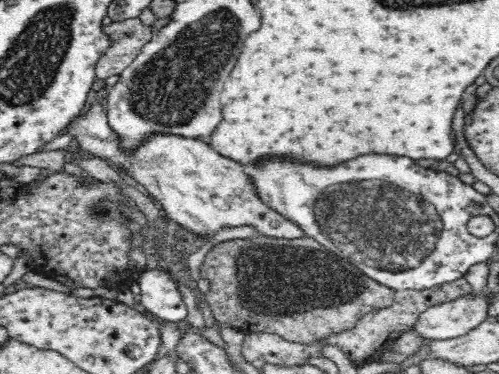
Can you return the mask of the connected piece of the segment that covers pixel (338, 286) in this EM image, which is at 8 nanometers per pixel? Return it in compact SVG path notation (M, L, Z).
M256 234L245 240L220 242L210 247L199 266L199 274L209 286L203 298L213 314L212 322L238 328L245 335L272 333L298 344L318 344L334 334L352 330L355 322L367 312L390 306L395 297L394 290L368 278L348 261L305 236L286 240Z

